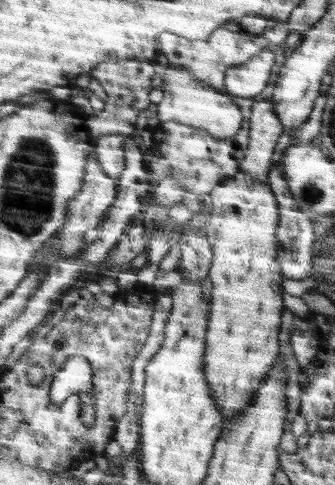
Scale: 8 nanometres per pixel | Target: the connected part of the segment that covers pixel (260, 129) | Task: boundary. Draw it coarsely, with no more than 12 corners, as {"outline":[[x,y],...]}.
{"outline":[[271,98],[250,117],[249,149],[238,171],[268,181],[271,156],[285,131]]}

